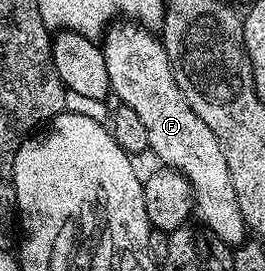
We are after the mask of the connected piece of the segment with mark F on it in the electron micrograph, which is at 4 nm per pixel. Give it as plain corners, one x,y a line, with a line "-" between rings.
127,19
107,27
100,47
108,66
110,91
122,99
125,107
136,110
140,122
144,122
149,151
155,152
165,167
186,175
194,191
197,215
202,215
203,222
214,231
213,235
226,245
237,246
247,239
248,229
236,202
236,190
232,188
228,162
224,162
224,150
220,150
216,134
208,130
208,122
201,120
200,114
188,106
180,86
176,86
165,46
155,33
153,36
150,32
153,31
149,27

